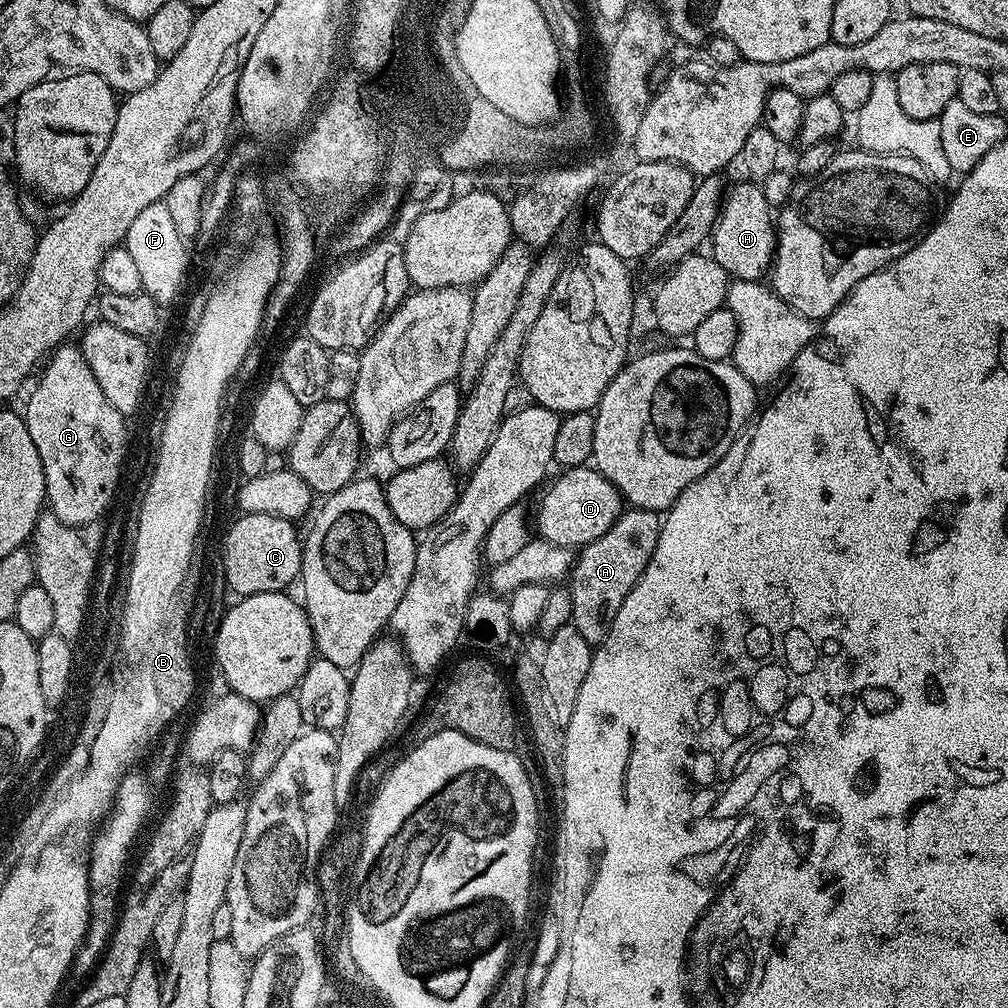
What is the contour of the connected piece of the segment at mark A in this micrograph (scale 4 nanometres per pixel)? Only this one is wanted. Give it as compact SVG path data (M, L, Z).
M629 507L602 538L594 538L594 542L579 549L570 573L572 584L567 585L567 590L572 596L571 624L588 644L598 646L610 634L610 626L614 626L626 594L634 590L654 554L654 546L658 546L661 523L661 513Z

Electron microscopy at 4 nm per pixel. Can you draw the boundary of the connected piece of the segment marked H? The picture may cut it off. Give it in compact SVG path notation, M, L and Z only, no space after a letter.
M743 182L727 189L724 203L720 206L720 216L712 225L710 237L710 255L712 259L722 266L722 270L728 272L732 280L754 280L763 281L769 275L772 267L772 257L776 255L776 230L774 227L774 208L768 205L764 192L759 183Z

